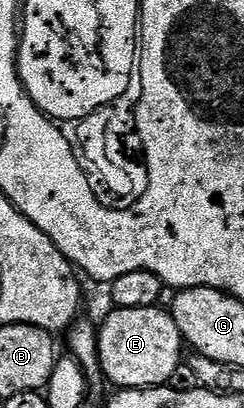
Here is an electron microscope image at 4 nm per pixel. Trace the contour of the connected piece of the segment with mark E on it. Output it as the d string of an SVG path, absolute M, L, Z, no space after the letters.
M118 307L112 308L111 317L107 317L98 326L99 330L99 367L104 378L115 384L119 389L154 389L156 387L163 387L167 385L169 375L173 375L173 371L177 371L177 367L184 360L183 349L185 350L185 342L181 331L177 331L177 323L171 317L170 312L166 308L156 307L153 309L120 309Z

